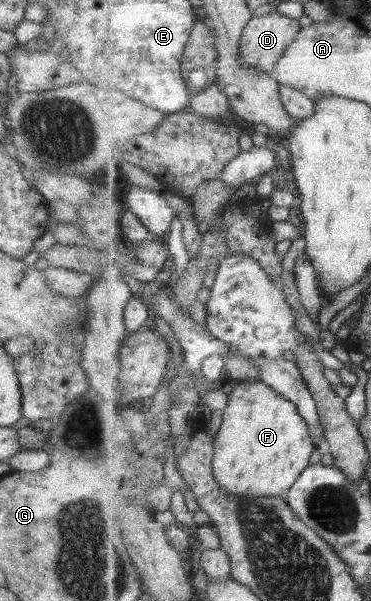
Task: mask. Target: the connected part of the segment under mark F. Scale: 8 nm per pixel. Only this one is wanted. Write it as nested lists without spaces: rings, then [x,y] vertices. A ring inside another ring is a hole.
[[[259,379],[257,380],[247,380],[242,381],[233,389],[230,394],[231,400],[229,401],[229,407],[225,409],[224,412],[224,423],[222,429],[219,431],[215,440],[215,458],[214,458],[214,467],[215,467],[215,477],[217,481],[223,485],[223,489],[227,493],[235,493],[235,495],[243,495],[243,497],[261,497],[261,496],[286,496],[290,490],[297,484],[297,481],[301,478],[301,475],[311,466],[311,456],[316,450],[314,438],[312,437],[312,429],[310,424],[307,422],[307,419],[302,415],[302,412],[299,411],[299,405],[291,399],[287,399],[283,393],[279,393],[275,387],[271,387],[270,384],[267,384]]]

